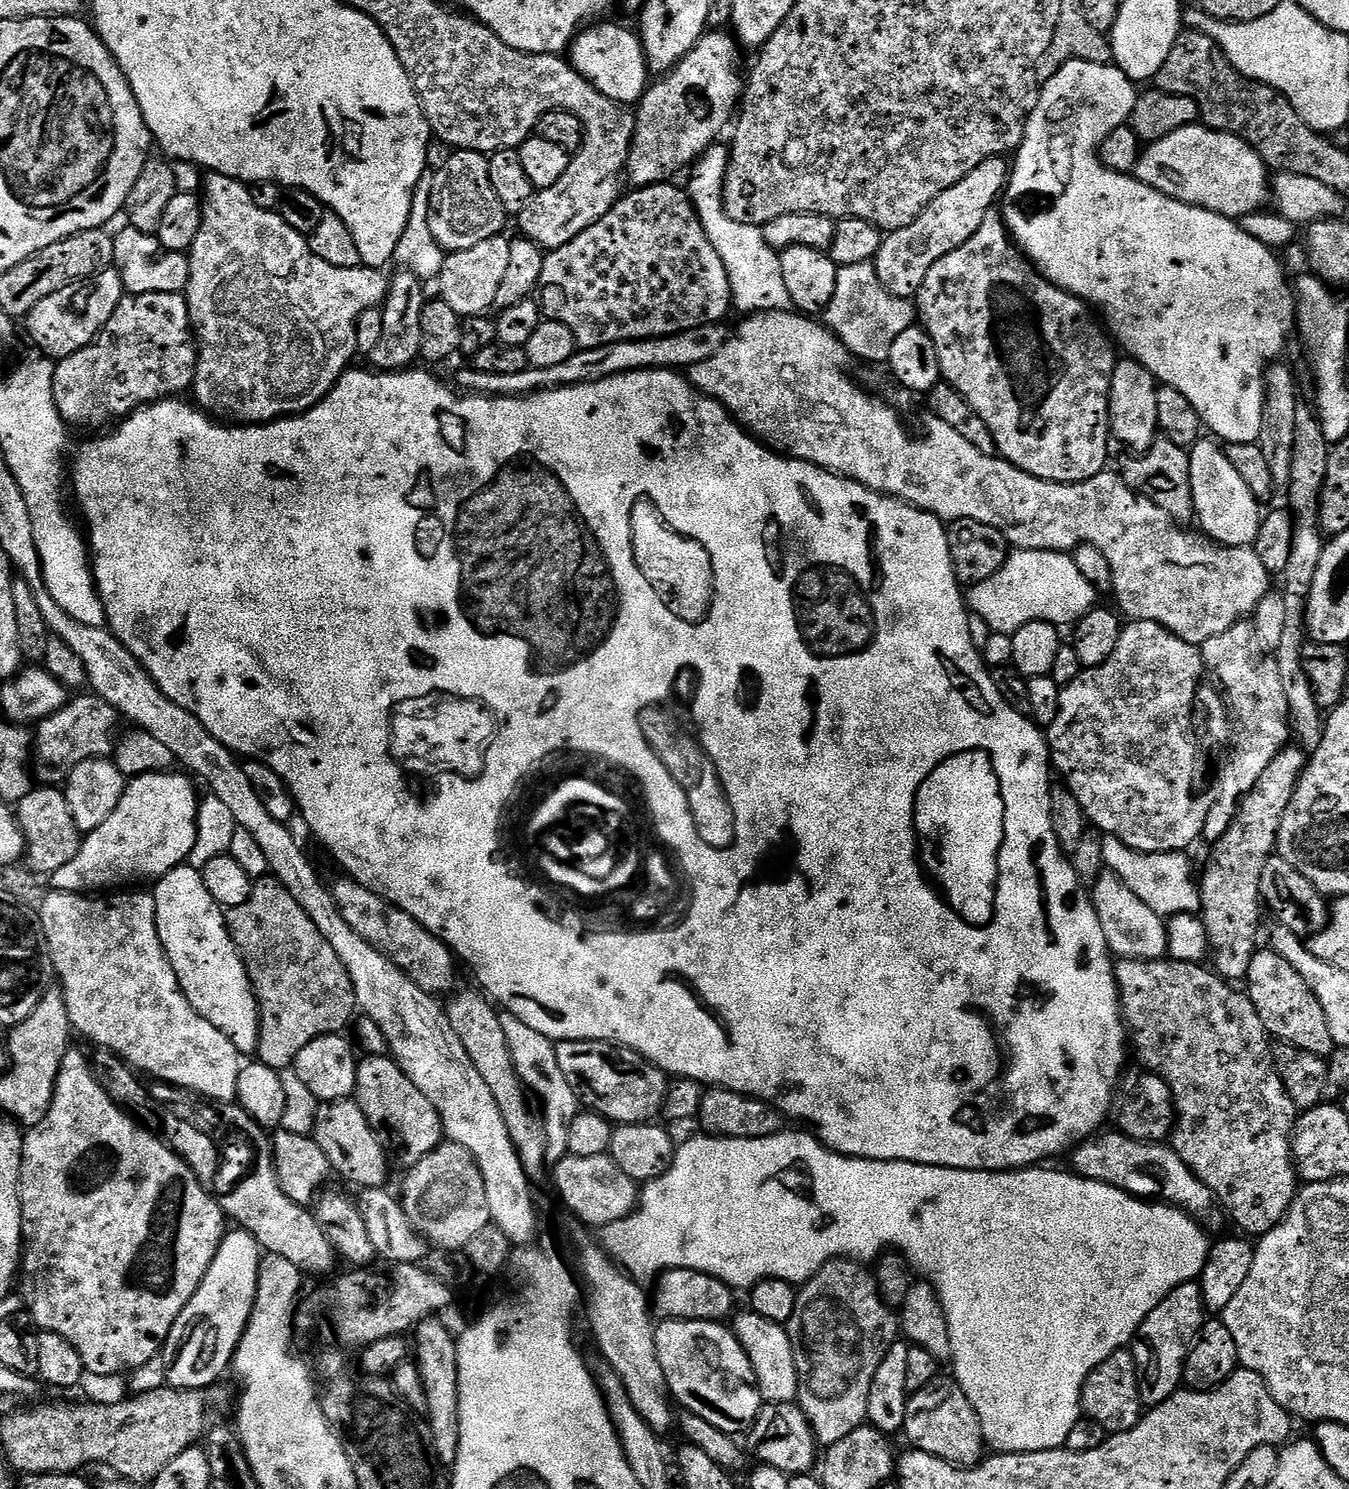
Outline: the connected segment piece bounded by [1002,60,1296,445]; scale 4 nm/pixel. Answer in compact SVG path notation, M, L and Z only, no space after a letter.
M1075 60L1074 62L1066 62L1066 66L1062 66L1062 70L1058 70L1058 74L1054 74L1054 78L1043 81L1042 87L1040 89L1040 97L1038 98L1038 106L1034 110L1034 114L1030 114L1028 119L1028 125L1024 131L1024 141L1020 143L1020 147L1016 149L1014 153L1014 159L1010 164L1010 175L1008 177L1008 187L1004 189L1002 193L1002 215L1004 217L1004 224L1008 228L1008 234L1016 241L1017 248L1024 253L1025 256L1031 260L1032 265L1037 268L1040 273L1046 277L1054 286L1058 286L1062 290L1066 290L1070 294L1074 294L1077 298L1084 301L1085 304L1091 306L1099 315L1102 317L1104 315L1103 323L1106 325L1107 331L1111 333L1114 337L1115 343L1119 345L1121 349L1125 348L1127 355L1131 359L1136 360L1142 366L1146 366L1146 370L1150 370L1150 374L1154 374L1157 381L1161 385L1178 390L1182 394L1186 394L1186 398L1190 398L1190 402L1194 406L1194 410L1198 410L1200 415L1201 425L1205 429L1208 428L1213 437L1217 441L1223 442L1225 445L1230 444L1255 444L1260 439L1260 431L1262 430L1262 410L1264 409L1264 376L1268 372L1268 365L1279 361L1280 356L1284 352L1284 347L1288 344L1288 335L1293 335L1296 326L1296 298L1292 295L1292 285L1290 283L1289 277L1284 277L1284 268L1280 265L1280 260L1275 251L1266 247L1262 242L1258 242L1254 238L1250 238L1250 234L1246 234L1246 230L1242 230L1237 221L1226 218L1225 216L1219 216L1214 214L1210 210L1205 208L1195 208L1189 204L1183 204L1178 202L1174 198L1170 198L1166 194L1162 194L1158 190L1154 190L1150 186L1146 186L1140 180L1136 179L1135 175L1125 174L1123 172L1115 172L1110 170L1107 166L1103 164L1100 160L1100 143L1110 135L1114 130L1125 127L1129 123L1132 111L1136 105L1136 98L1138 95L1138 88L1133 81L1128 79L1126 73L1117 68L1112 64L1095 64L1094 62L1082 62L1081 60Z

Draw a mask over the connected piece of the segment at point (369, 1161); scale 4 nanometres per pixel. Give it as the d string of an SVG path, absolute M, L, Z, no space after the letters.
M353 1099L337 1100L328 1102L323 1105L324 1108L316 1116L316 1133L314 1139L317 1147L322 1150L322 1154L326 1156L330 1162L333 1173L344 1180L349 1180L352 1184L357 1184L357 1189L366 1188L384 1188L388 1183L388 1156L384 1153L384 1148L380 1145L377 1129L368 1123L368 1119L362 1114L362 1110L358 1107Z

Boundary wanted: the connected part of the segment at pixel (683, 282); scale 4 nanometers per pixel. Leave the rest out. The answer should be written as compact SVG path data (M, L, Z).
M675 183L651 184L649 188L638 188L621 195L612 207L598 222L594 222L578 238L570 238L566 246L558 246L551 249L545 255L542 262L542 278L538 278L538 286L534 293L534 299L540 306L543 319L562 322L562 326L570 329L574 334L577 349L597 348L598 346L610 346L614 342L630 342L631 340L645 340L646 338L662 338L672 336L675 332L694 330L698 326L721 323L727 312L733 311L732 291L730 290L730 278L726 278L726 266L722 266L722 258L718 250L714 250L710 238L706 238L706 230L702 230L702 222L696 213L696 207L692 205L692 199L688 197L683 187L675 188Z

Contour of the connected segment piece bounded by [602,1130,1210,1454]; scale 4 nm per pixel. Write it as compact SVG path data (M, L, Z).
M781 1130L775 1132L772 1136L763 1136L762 1138L722 1138L721 1136L709 1136L707 1134L699 1134L693 1140L688 1140L685 1144L681 1143L676 1150L676 1156L672 1160L672 1164L664 1171L663 1176L659 1176L656 1180L649 1180L642 1188L642 1210L632 1212L625 1220L619 1220L608 1225L603 1229L602 1247L633 1280L637 1282L655 1281L661 1272L669 1272L670 1270L698 1270L702 1274L710 1274L714 1278L718 1278L729 1288L733 1290L751 1289L752 1285L759 1280L784 1280L786 1283L793 1286L803 1286L819 1272L820 1267L831 1260L847 1258L857 1262L872 1262L881 1254L895 1250L908 1261L909 1265L917 1273L920 1272L925 1281L931 1284L932 1289L938 1294L938 1298L942 1302L942 1310L946 1314L946 1322L950 1326L950 1350L954 1357L954 1365L956 1364L956 1376L954 1382L962 1390L962 1394L966 1394L966 1398L970 1402L970 1406L974 1406L974 1410L980 1419L982 1426L982 1434L984 1435L985 1445L993 1453L1003 1454L1005 1452L1041 1452L1042 1450L1050 1450L1051 1448L1063 1448L1066 1438L1070 1434L1070 1430L1074 1430L1074 1426L1082 1418L1080 1410L1080 1395L1082 1394L1082 1386L1086 1382L1086 1378L1091 1372L1102 1362L1106 1362L1106 1358L1110 1358L1110 1354L1127 1349L1132 1341L1136 1339L1136 1331L1142 1326L1142 1322L1150 1314L1150 1310L1154 1310L1154 1306L1158 1306L1158 1302L1162 1302L1162 1298L1166 1298L1166 1294L1170 1294L1170 1290L1174 1290L1180 1284L1193 1283L1199 1277L1200 1271L1206 1266L1206 1258L1208 1257L1208 1249L1210 1247L1210 1239L1199 1228L1197 1221L1189 1216L1187 1212L1183 1212L1181 1208L1163 1202L1149 1202L1143 1198L1137 1198L1123 1192L1121 1188L1115 1188L1109 1184L1102 1182L1094 1182L1087 1180L1081 1176L1073 1174L1071 1171L1055 1172L1054 1169L1048 1168L1052 1166L1033 1166L1031 1168L1022 1168L1010 1172L971 1172L970 1170L958 1170L957 1168L939 1168L938 1166L926 1166L925 1164L915 1164L914 1162L902 1162L901 1160L854 1160L850 1156L839 1156L837 1152L832 1152L824 1147L815 1135L804 1132L788 1132L789 1130Z

